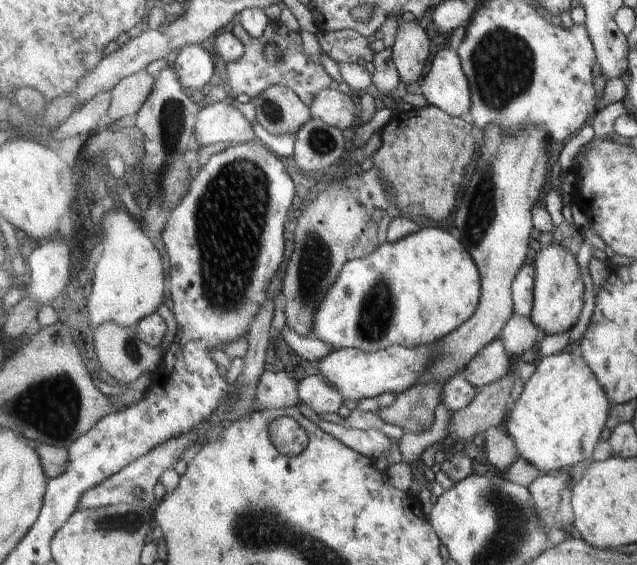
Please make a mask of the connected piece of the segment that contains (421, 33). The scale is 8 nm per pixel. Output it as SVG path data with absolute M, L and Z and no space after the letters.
M408 17L406 22L399 25L393 53L401 79L408 85L425 77L426 63L432 55L432 41L416 19Z

